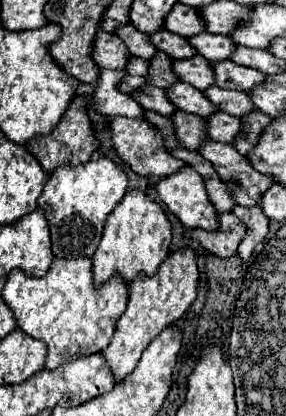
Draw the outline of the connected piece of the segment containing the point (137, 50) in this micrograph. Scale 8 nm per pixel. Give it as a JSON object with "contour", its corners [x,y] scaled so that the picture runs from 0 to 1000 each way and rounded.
{"contour":[[[434,58],[406,72],[406,82],[441,101],[448,120],[462,135],[483,135],[483,139],[503,139],[503,144],[531,144],[531,130],[545,130],[545,111],[531,111],[524,101],[524,87],[476,72],[462,58]]]}

